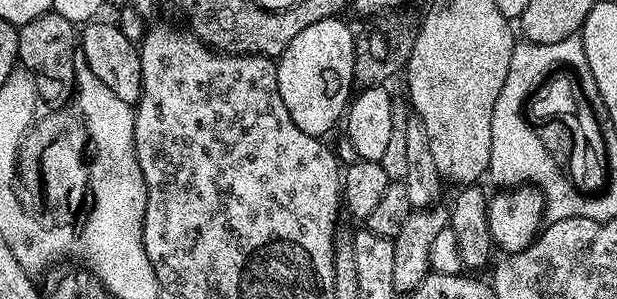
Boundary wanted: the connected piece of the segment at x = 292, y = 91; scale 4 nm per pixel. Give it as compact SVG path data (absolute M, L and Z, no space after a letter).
M333 16L326 20L318 20L316 26L305 28L298 40L293 40L290 48L280 55L279 69L282 71L280 95L286 108L292 111L294 124L302 128L302 132L317 136L328 136L336 126L336 121L345 117L346 111L354 97L356 81L356 48L358 38L352 35L352 30L343 22L343 17Z

